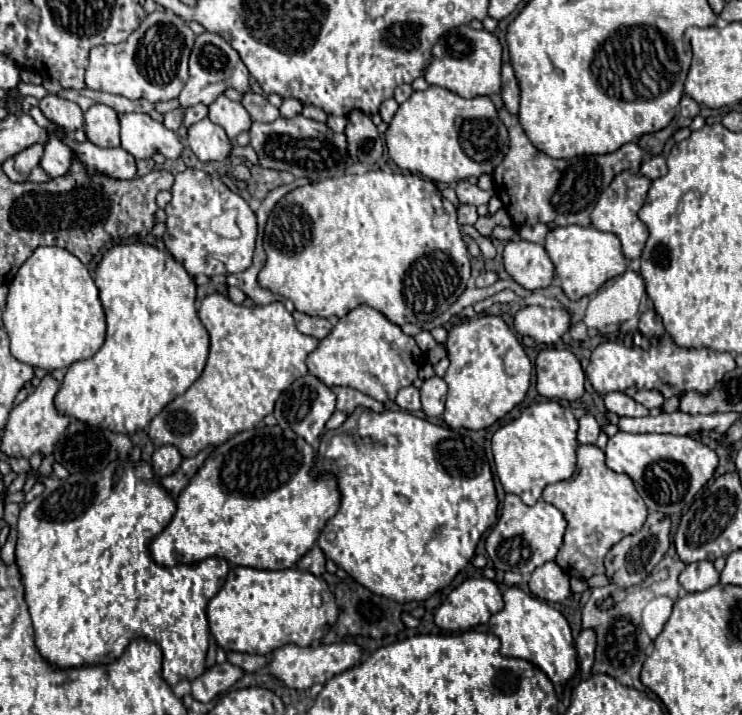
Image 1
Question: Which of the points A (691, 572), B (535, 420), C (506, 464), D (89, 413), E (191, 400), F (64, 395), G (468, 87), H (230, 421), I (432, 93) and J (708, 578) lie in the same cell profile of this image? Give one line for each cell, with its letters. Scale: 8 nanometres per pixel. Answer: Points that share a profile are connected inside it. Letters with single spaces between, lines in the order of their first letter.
A J
B C
D F
E H
G
I

